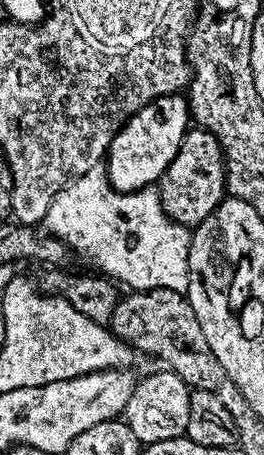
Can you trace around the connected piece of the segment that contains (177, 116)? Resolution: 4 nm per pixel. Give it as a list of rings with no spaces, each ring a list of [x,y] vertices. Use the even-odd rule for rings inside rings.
[[[181,93],[164,95],[139,109],[119,129],[107,152],[109,184],[116,191],[138,191],[152,187],[162,173],[171,165],[185,132],[190,130],[191,118],[186,96]]]

